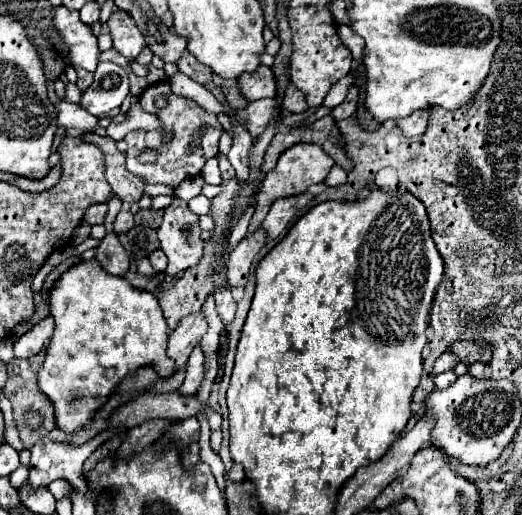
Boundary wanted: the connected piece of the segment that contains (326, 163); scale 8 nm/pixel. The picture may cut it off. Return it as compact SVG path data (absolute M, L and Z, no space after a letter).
M296 144L292 148L288 148L282 158L278 160L276 168L272 172L266 174L264 182L260 184L260 192L256 196L256 212L252 216L252 222L250 222L250 228L248 228L248 234L256 232L260 228L260 222L266 218L272 202L276 198L282 198L282 196L294 196L294 194L302 194L308 190L308 186L312 184L320 184L326 180L330 168L334 166L332 158L328 154L324 154L324 150L320 150L320 146L316 144Z

